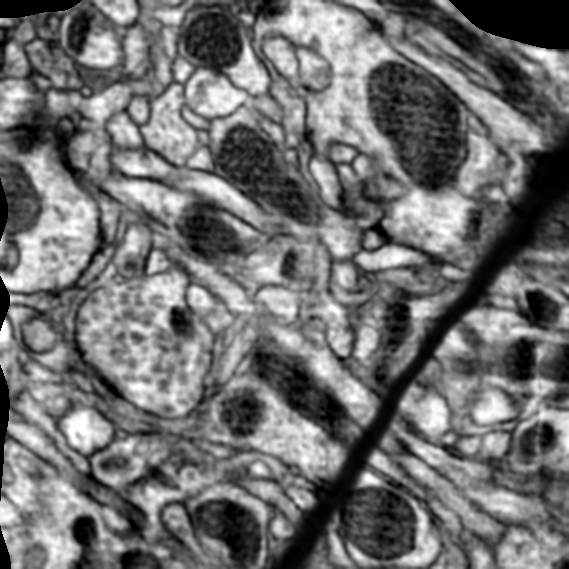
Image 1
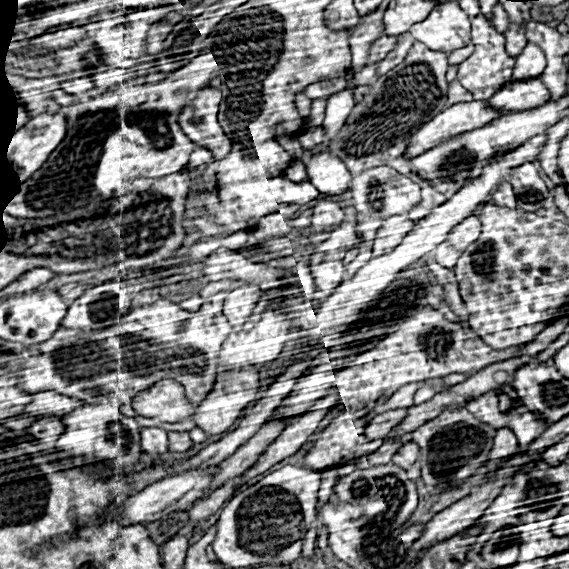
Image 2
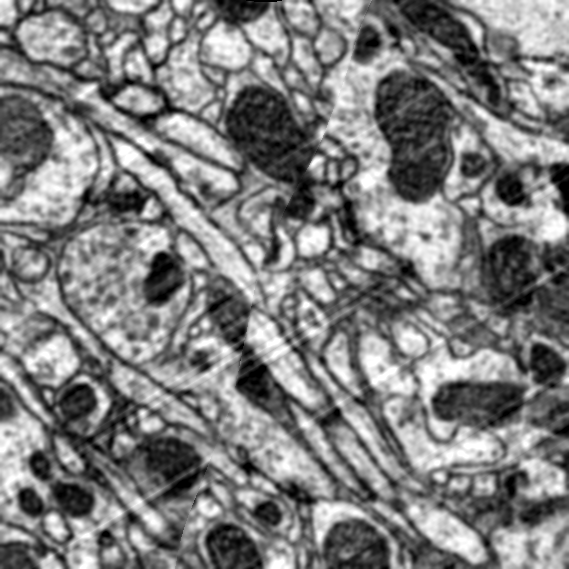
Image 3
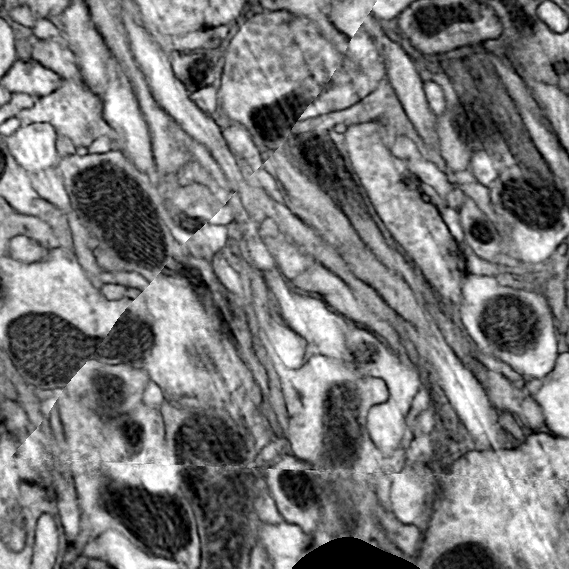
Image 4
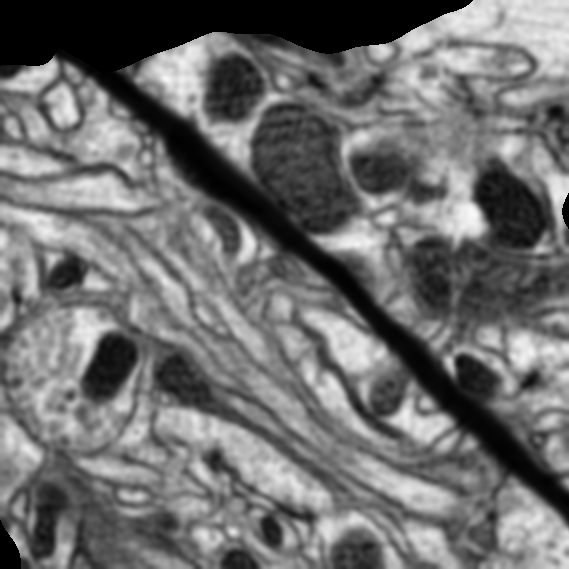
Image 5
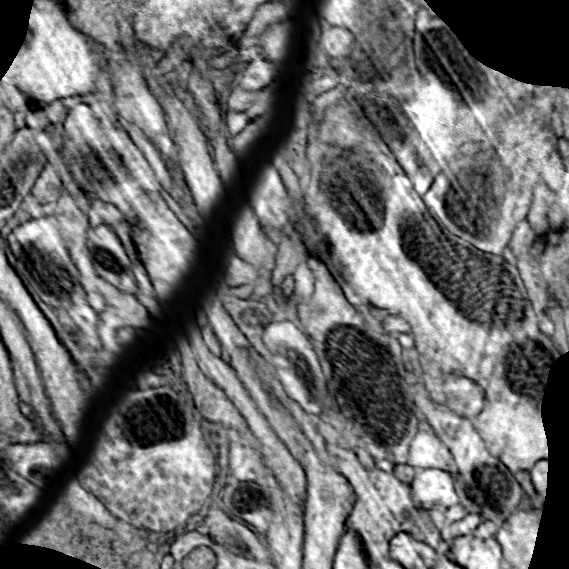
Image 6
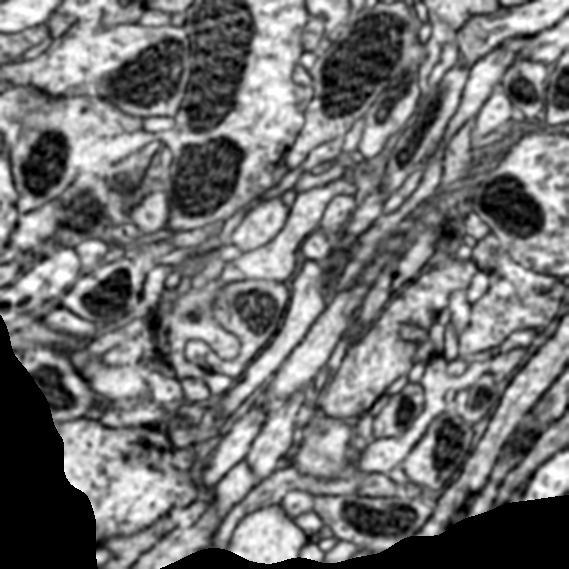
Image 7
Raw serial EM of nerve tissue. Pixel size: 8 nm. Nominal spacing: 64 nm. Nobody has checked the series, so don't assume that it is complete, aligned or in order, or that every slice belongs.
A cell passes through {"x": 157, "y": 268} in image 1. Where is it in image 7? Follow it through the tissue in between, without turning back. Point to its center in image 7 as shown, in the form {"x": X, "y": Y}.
{"x": 496, "y": 110}

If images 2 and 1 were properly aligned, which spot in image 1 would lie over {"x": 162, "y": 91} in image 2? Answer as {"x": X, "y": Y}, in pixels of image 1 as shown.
{"x": 538, "y": 133}

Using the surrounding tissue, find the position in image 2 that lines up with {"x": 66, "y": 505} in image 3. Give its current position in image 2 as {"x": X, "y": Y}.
{"x": 556, "y": 500}

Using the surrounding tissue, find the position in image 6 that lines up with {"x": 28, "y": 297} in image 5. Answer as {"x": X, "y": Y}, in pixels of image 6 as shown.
{"x": 216, "y": 527}

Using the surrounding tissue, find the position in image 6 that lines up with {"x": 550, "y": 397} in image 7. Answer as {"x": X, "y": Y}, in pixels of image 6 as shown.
{"x": 35, "y": 387}

